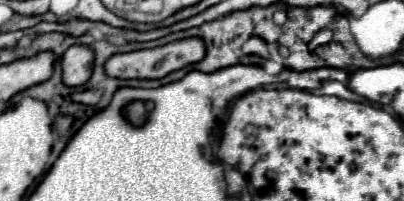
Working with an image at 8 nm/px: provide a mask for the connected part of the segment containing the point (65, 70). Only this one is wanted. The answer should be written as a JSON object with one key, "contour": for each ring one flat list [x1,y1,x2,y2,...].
{"contour":[[70,47,60,59,62,83,66,87,84,85,92,75,92,61,94,53,90,47]]}

